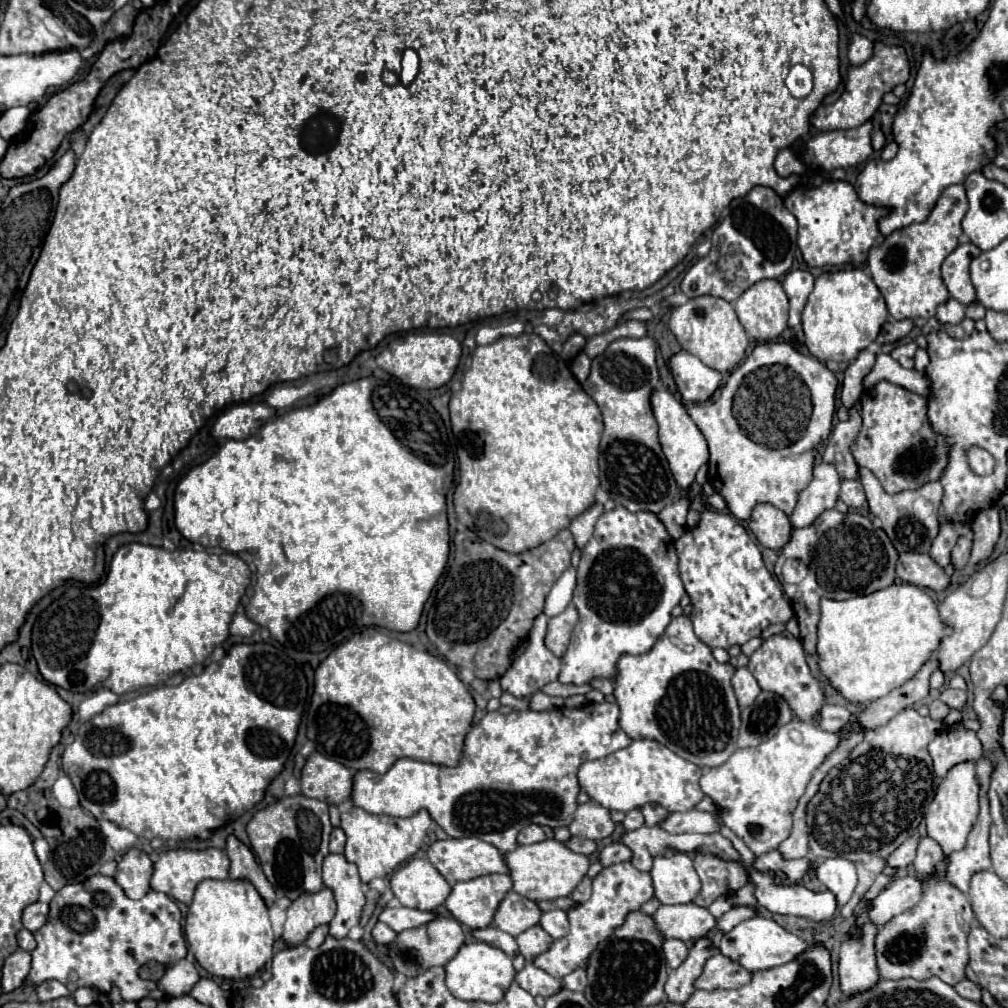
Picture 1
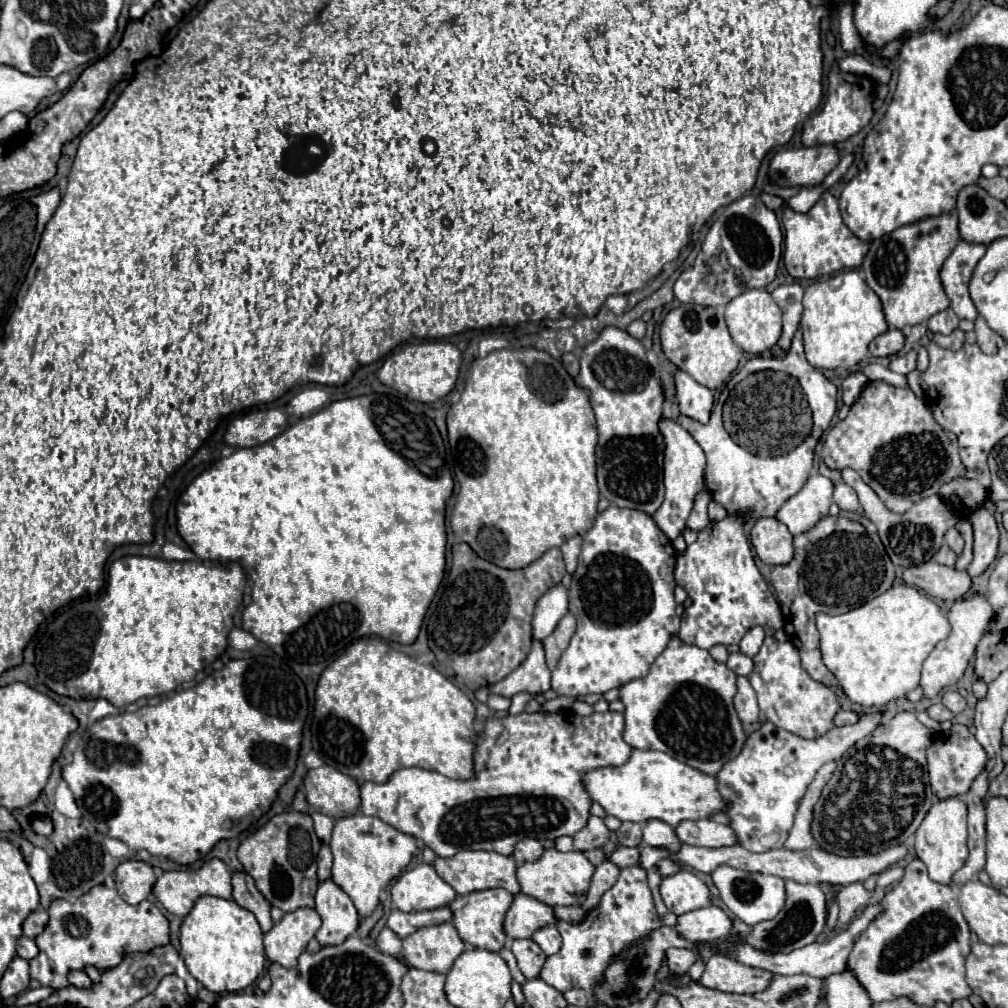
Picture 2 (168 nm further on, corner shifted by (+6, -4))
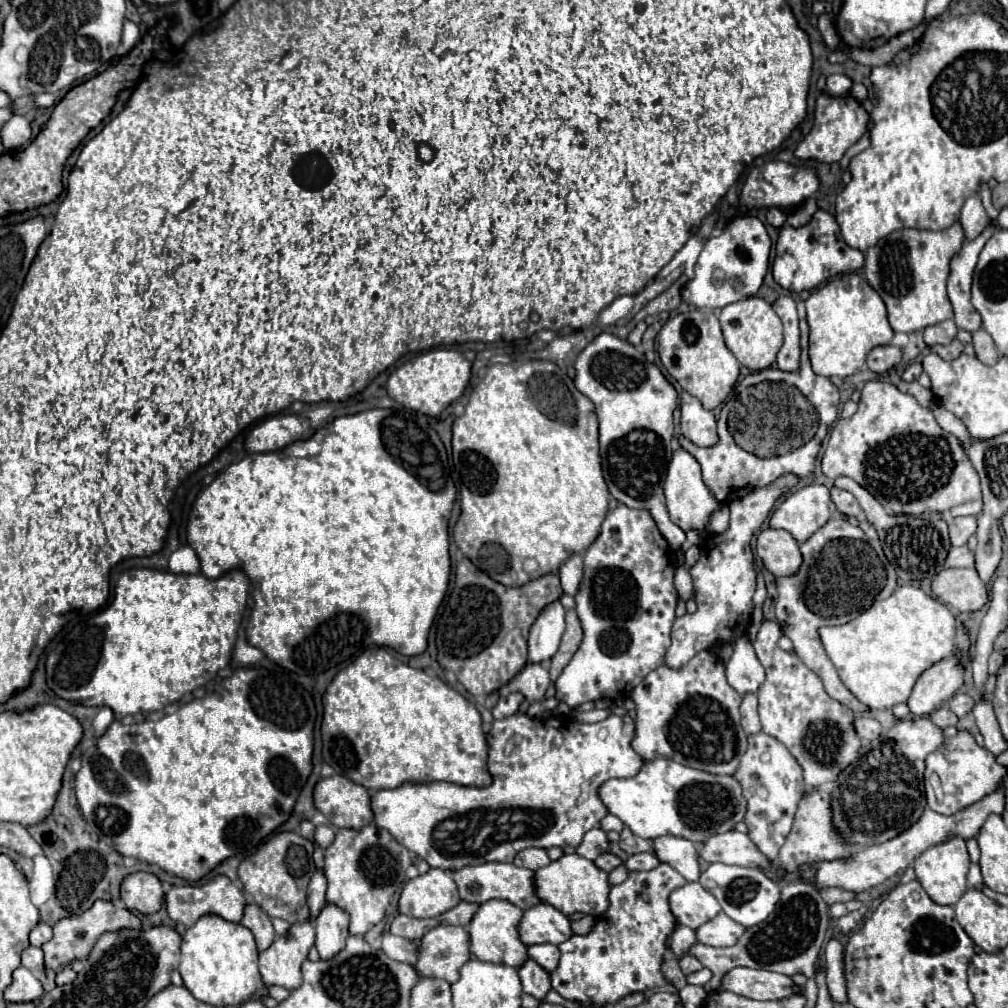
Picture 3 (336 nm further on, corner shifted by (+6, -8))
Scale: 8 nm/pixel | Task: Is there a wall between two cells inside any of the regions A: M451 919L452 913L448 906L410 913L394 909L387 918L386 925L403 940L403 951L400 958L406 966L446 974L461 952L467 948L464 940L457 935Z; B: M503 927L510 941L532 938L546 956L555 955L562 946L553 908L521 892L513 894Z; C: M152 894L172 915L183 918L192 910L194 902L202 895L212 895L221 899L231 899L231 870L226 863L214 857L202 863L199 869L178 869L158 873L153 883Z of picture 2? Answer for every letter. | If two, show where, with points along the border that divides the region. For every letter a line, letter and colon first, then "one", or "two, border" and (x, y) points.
A: two, border (450, 922), (439, 922), (422, 926), (402, 939)
B: two, border (556, 924), (545, 924), (538, 928), (531, 937)
C: one

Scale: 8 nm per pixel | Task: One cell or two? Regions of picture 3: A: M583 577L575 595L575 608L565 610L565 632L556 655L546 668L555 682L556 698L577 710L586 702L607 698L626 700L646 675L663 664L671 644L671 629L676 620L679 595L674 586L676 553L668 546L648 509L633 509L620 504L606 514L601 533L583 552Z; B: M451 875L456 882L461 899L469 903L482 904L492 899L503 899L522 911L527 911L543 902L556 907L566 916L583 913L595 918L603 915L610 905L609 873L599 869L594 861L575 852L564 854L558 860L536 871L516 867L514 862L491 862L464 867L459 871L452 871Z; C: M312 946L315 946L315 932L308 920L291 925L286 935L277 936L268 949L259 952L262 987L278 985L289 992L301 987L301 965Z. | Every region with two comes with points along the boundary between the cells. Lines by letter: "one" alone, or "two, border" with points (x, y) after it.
A: two, border (575, 608), (582, 630), (581, 642), (555, 681)
B: two, border (535, 871), (534, 890), (535, 894), (542, 901)
C: one

